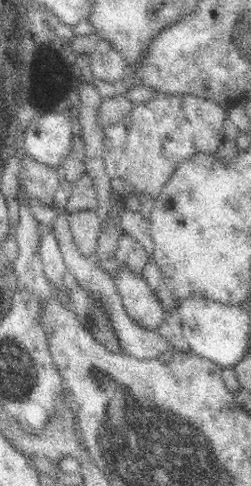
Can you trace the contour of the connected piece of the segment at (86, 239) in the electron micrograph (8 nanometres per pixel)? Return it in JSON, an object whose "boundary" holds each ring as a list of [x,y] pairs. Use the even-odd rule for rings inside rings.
{"boundary":[[[83,210],[69,213],[68,225],[72,239],[83,256],[92,258],[97,250],[97,244],[102,228],[95,210]]]}

